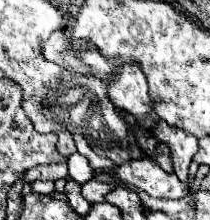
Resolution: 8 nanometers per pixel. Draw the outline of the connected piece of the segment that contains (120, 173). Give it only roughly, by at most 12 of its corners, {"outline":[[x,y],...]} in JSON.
{"outline":[[145,156],[113,166],[109,176],[153,198],[183,198],[175,174]]}

